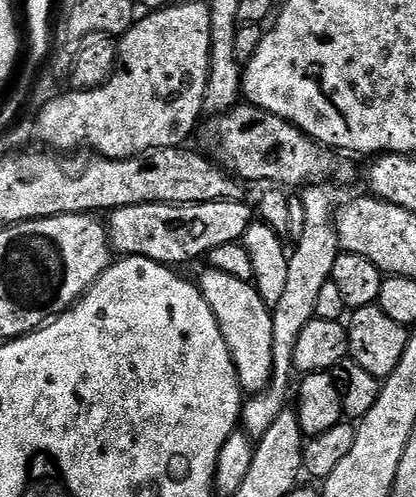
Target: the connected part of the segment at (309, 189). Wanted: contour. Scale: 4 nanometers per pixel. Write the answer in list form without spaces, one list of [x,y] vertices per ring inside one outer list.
[[[306,186],[300,197],[305,207],[305,228],[296,240],[296,247],[292,248],[289,259],[288,283],[284,288],[281,300],[273,306],[273,367],[270,387],[265,392],[252,394],[246,398],[240,413],[242,430],[256,443],[260,441],[269,427],[273,425],[277,415],[283,413],[288,401],[287,395],[291,385],[291,377],[295,375],[292,363],[296,350],[297,338],[304,330],[305,324],[315,317],[318,293],[330,281],[333,266],[341,252],[339,236],[335,227],[335,206],[330,195],[322,186]]]

